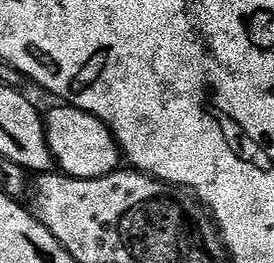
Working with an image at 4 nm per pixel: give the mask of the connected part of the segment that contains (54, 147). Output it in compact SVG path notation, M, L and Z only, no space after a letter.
M68 105L57 106L61 107L53 107L49 112L46 110L43 118L45 121L47 145L53 154L53 162L64 174L76 179L98 179L99 177L107 177L111 172L118 170L122 166L121 146L117 144L117 139L111 133L108 125L103 121L99 121L99 117L95 117L86 111L81 111L77 107Z

